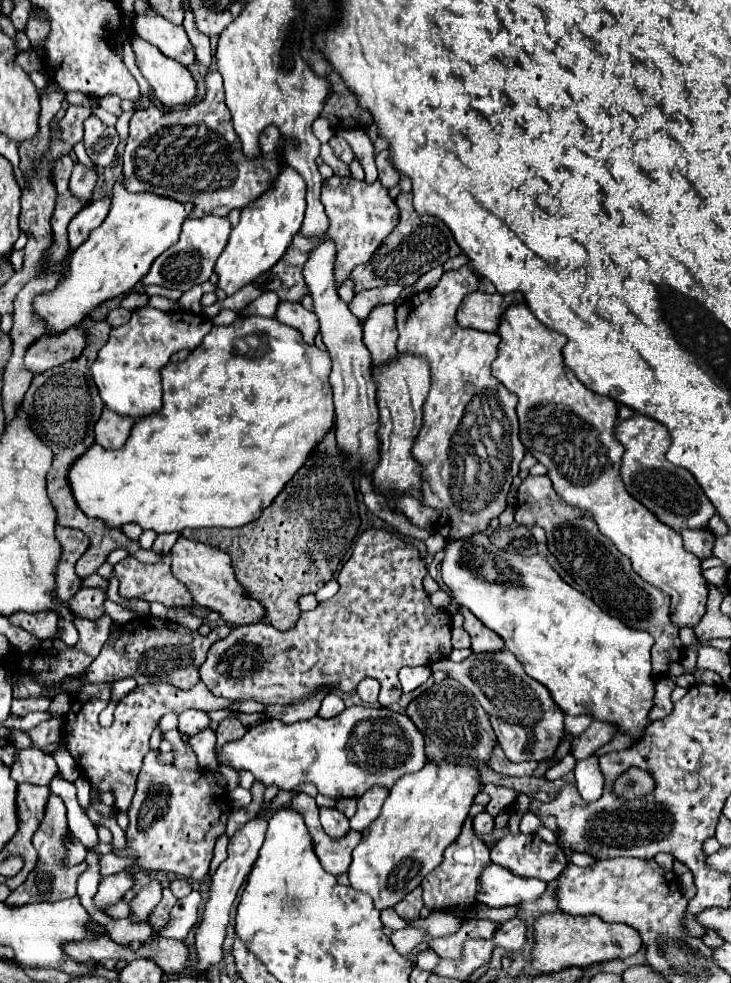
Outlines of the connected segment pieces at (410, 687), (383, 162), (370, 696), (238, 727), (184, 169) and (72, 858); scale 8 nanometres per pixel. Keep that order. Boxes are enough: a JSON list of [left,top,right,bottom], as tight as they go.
[[400,667,430,691],[375,150,400,189],[356,679,380,703],[216,721,248,745],[124,71,282,217],[65,833,86,865]]

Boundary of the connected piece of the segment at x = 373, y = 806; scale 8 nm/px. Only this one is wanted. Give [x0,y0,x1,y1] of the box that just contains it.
[350,787,388,827]

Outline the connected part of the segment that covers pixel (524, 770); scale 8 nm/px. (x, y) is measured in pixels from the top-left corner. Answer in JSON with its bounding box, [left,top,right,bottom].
[488,745,540,777]

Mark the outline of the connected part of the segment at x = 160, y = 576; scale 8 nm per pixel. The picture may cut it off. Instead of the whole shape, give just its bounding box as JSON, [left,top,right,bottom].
[116,557,192,607]

